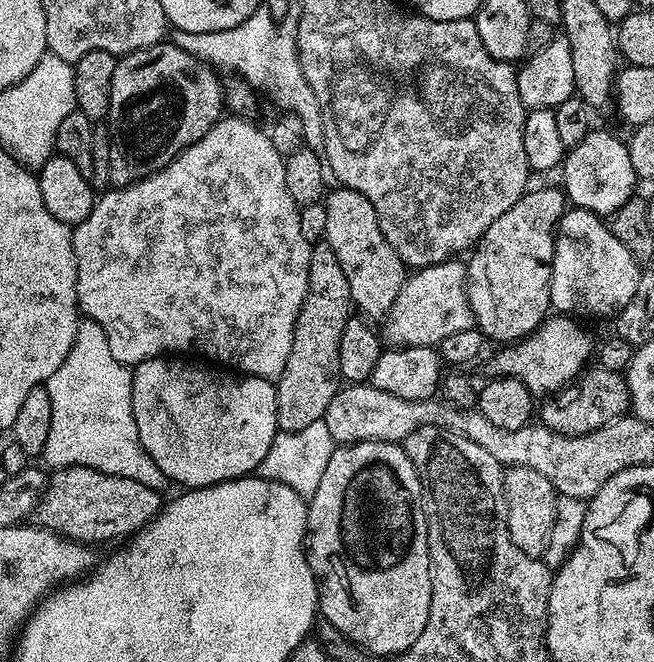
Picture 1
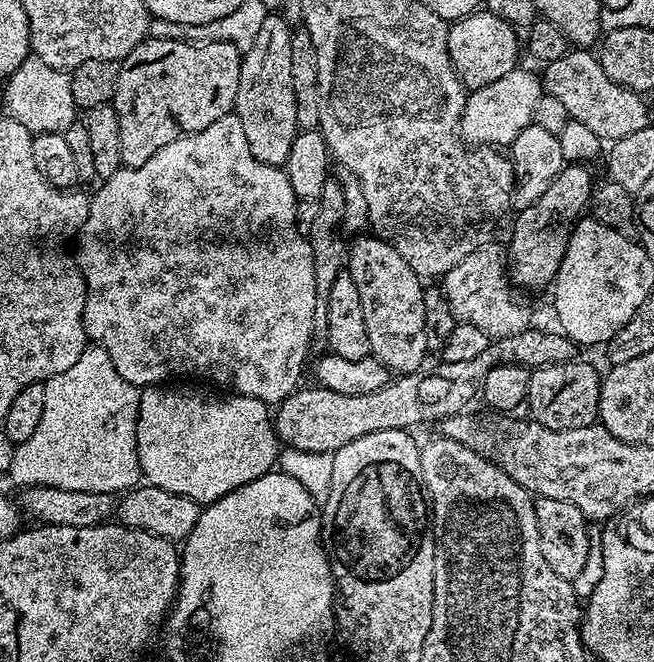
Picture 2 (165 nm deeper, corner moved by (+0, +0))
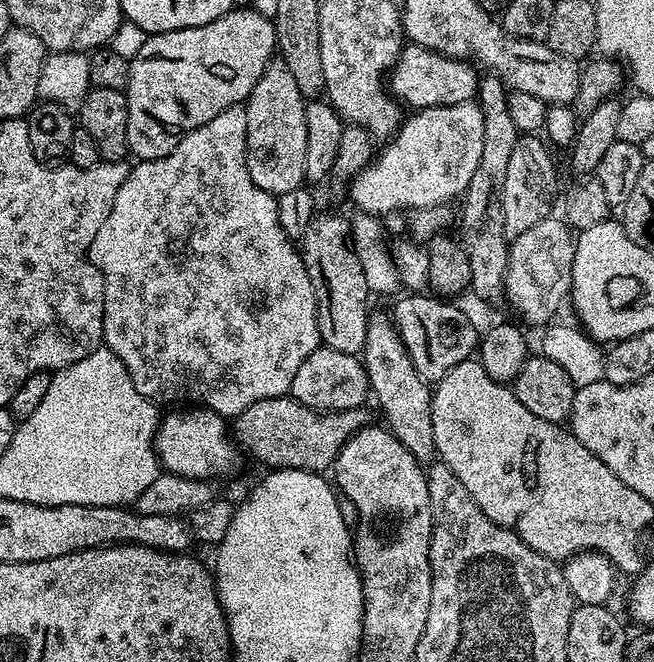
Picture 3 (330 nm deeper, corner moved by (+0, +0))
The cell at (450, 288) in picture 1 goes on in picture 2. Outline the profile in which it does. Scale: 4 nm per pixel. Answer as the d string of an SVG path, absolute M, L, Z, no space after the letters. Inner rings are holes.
M495 242L481 244L479 248L466 254L466 258L462 258L462 262L454 266L454 270L442 277L442 289L457 321L478 326L478 330L482 330L492 340L501 340L530 326L528 308L519 296L521 293L506 275L506 256L501 245L499 248Z

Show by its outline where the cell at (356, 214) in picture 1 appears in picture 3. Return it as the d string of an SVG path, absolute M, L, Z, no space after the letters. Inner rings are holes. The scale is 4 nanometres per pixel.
M373 311L369 315L362 359L371 395L374 400L376 396L384 411L383 423L388 431L398 438L398 442L402 442L402 446L406 446L406 450L410 450L410 454L414 454L421 466L431 465L437 459L432 421L433 389L429 381L421 378L418 370L414 370L404 339L400 337L400 331L387 311Z

